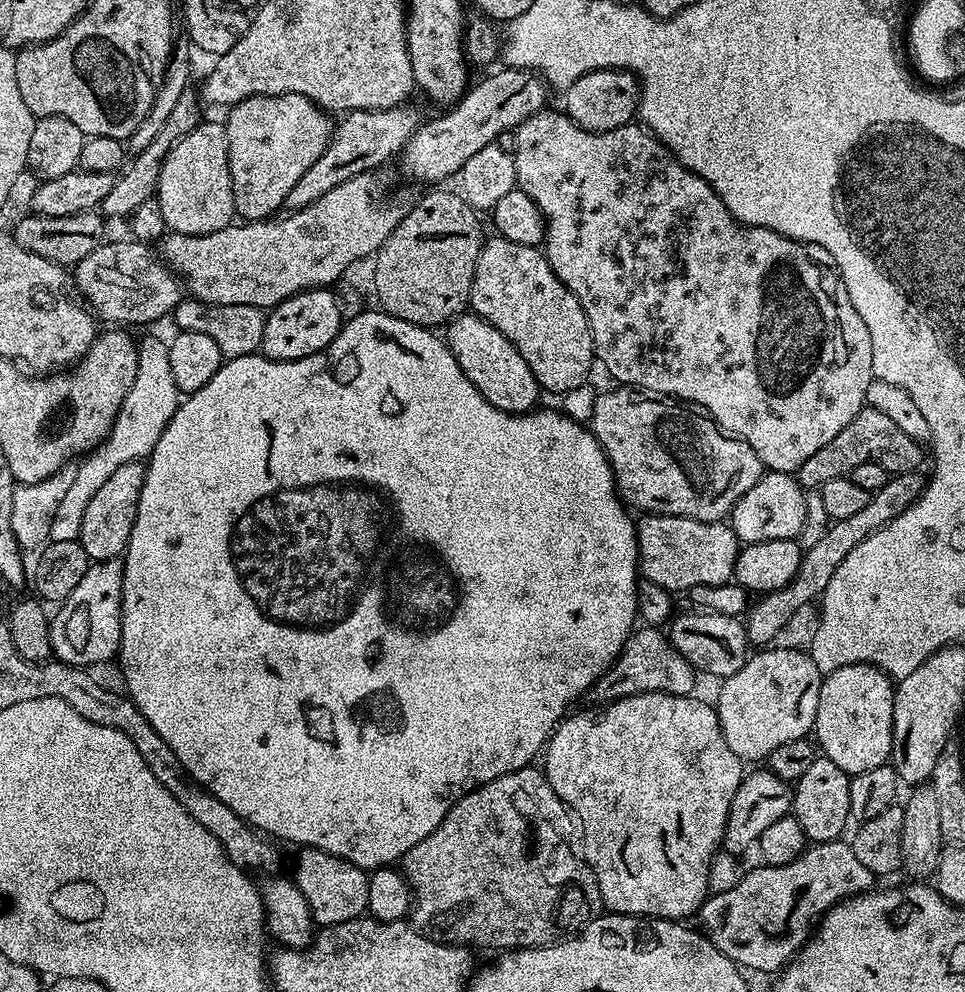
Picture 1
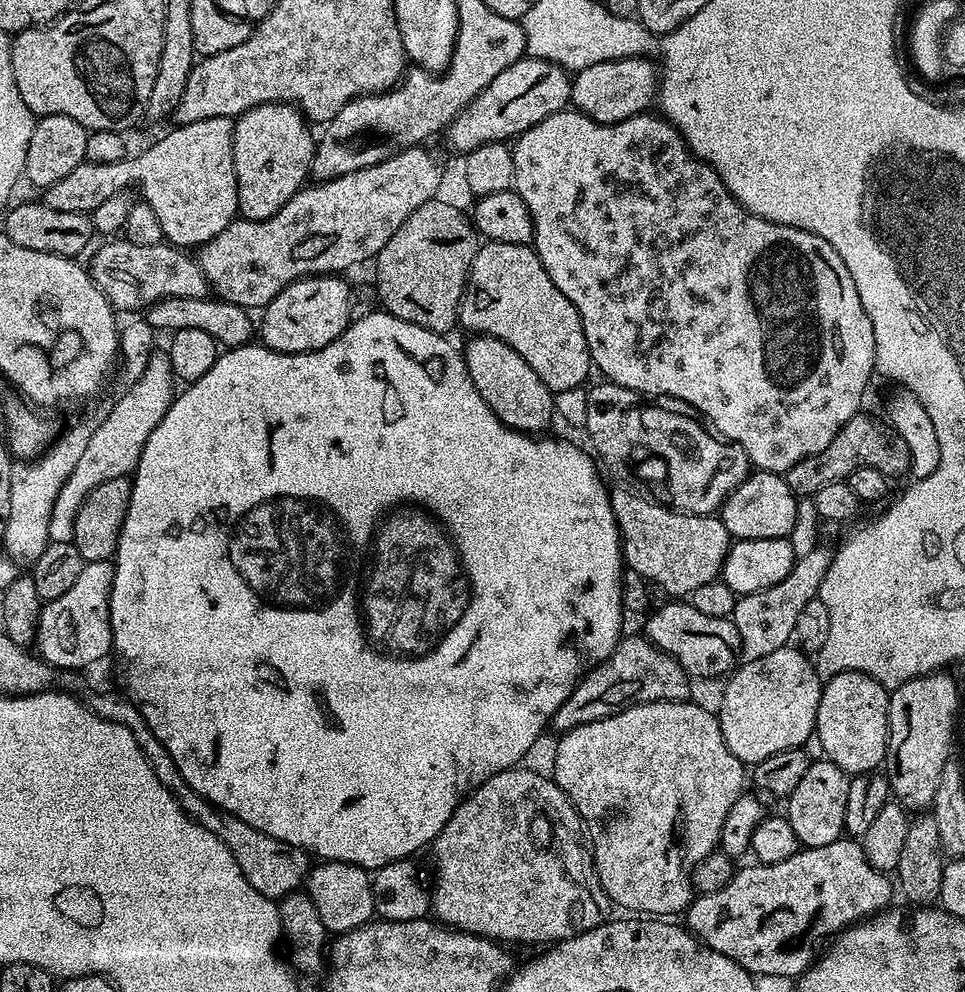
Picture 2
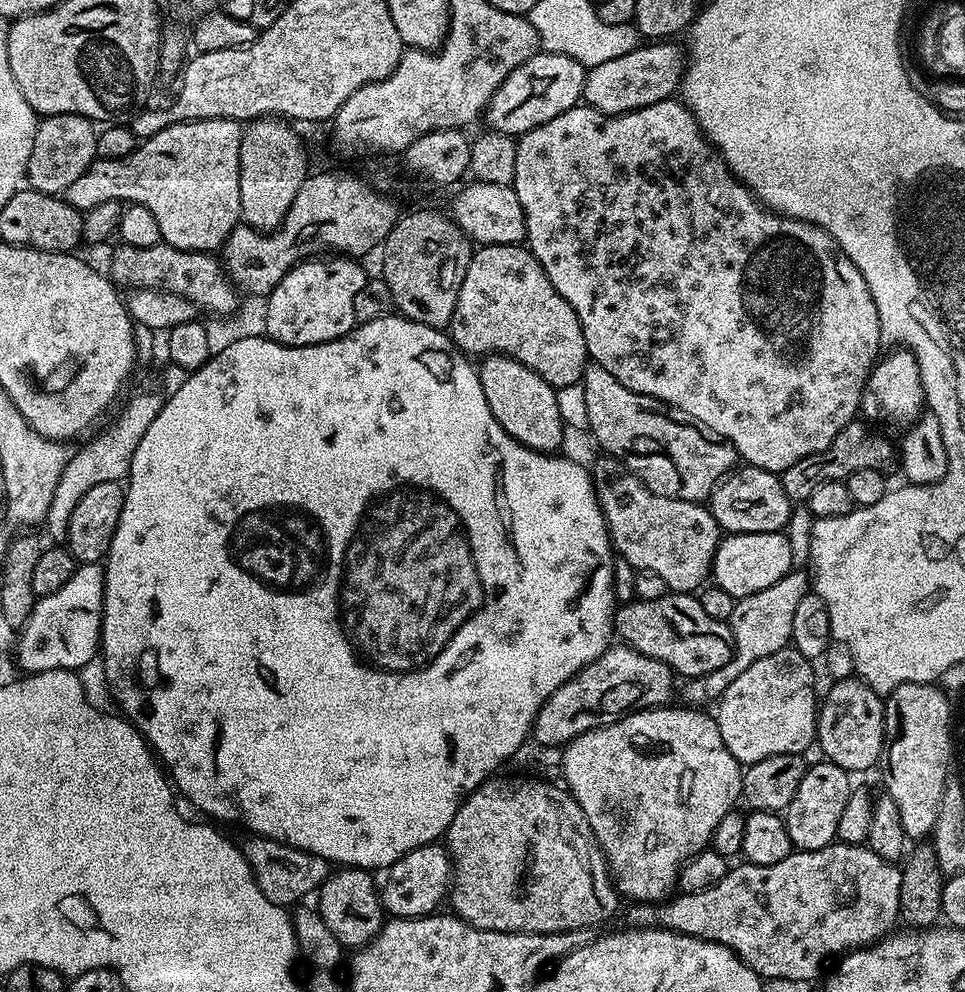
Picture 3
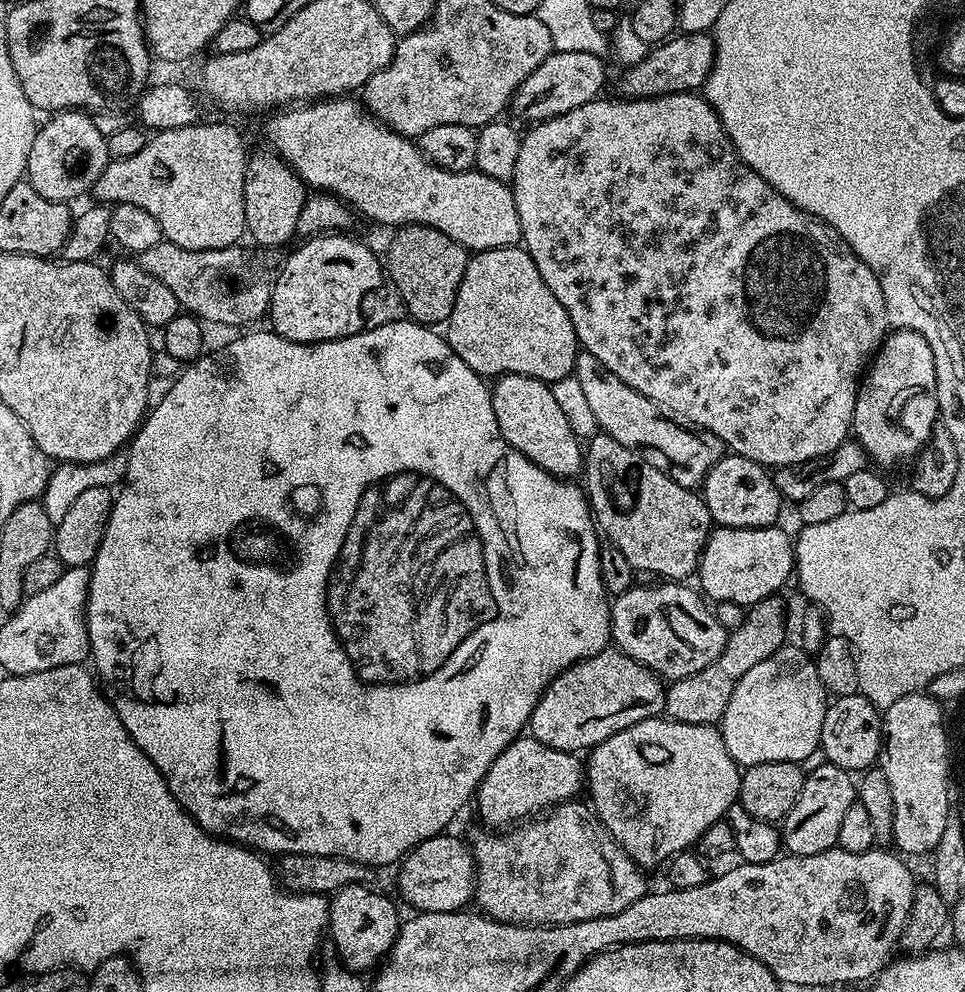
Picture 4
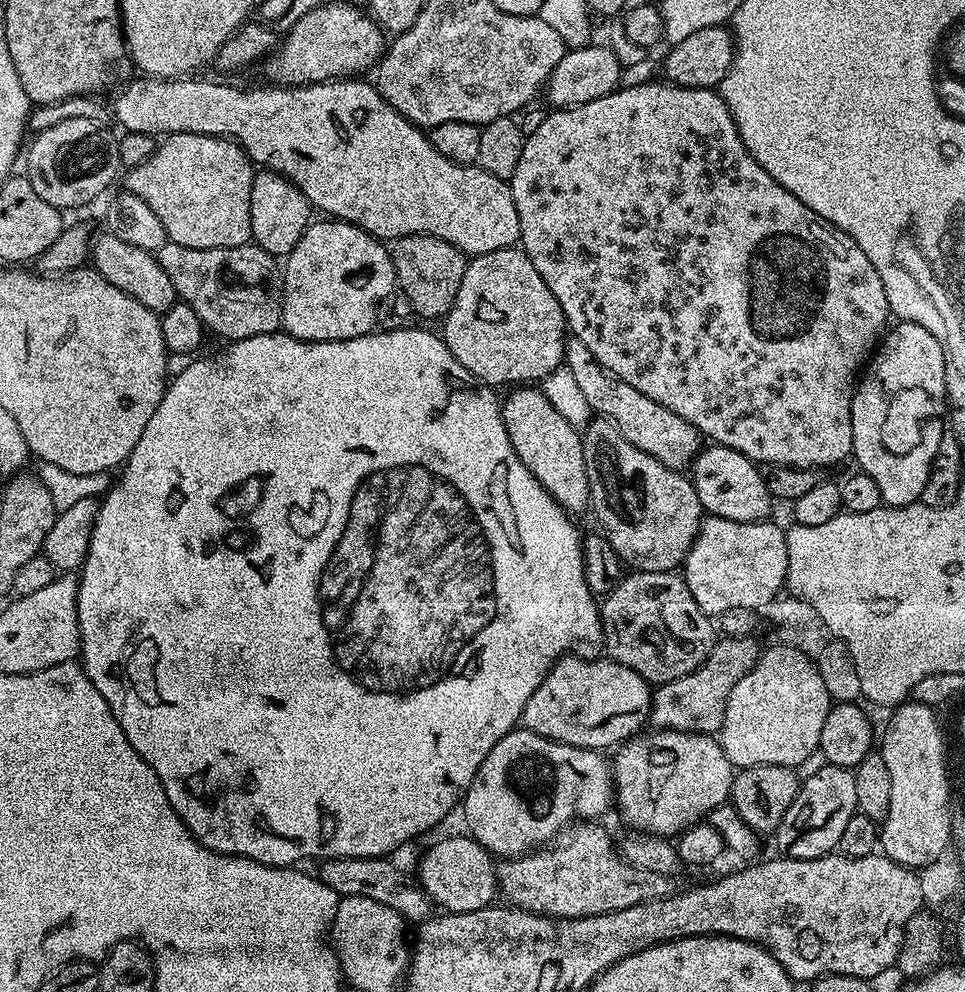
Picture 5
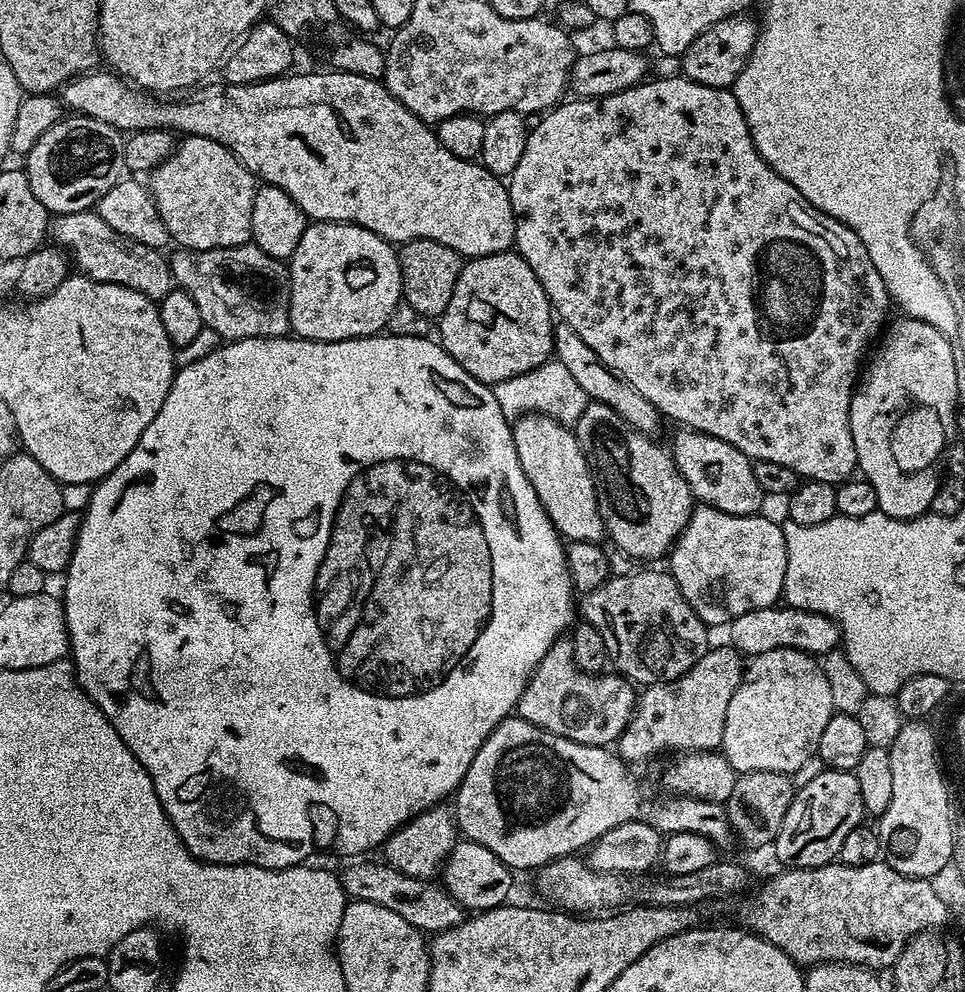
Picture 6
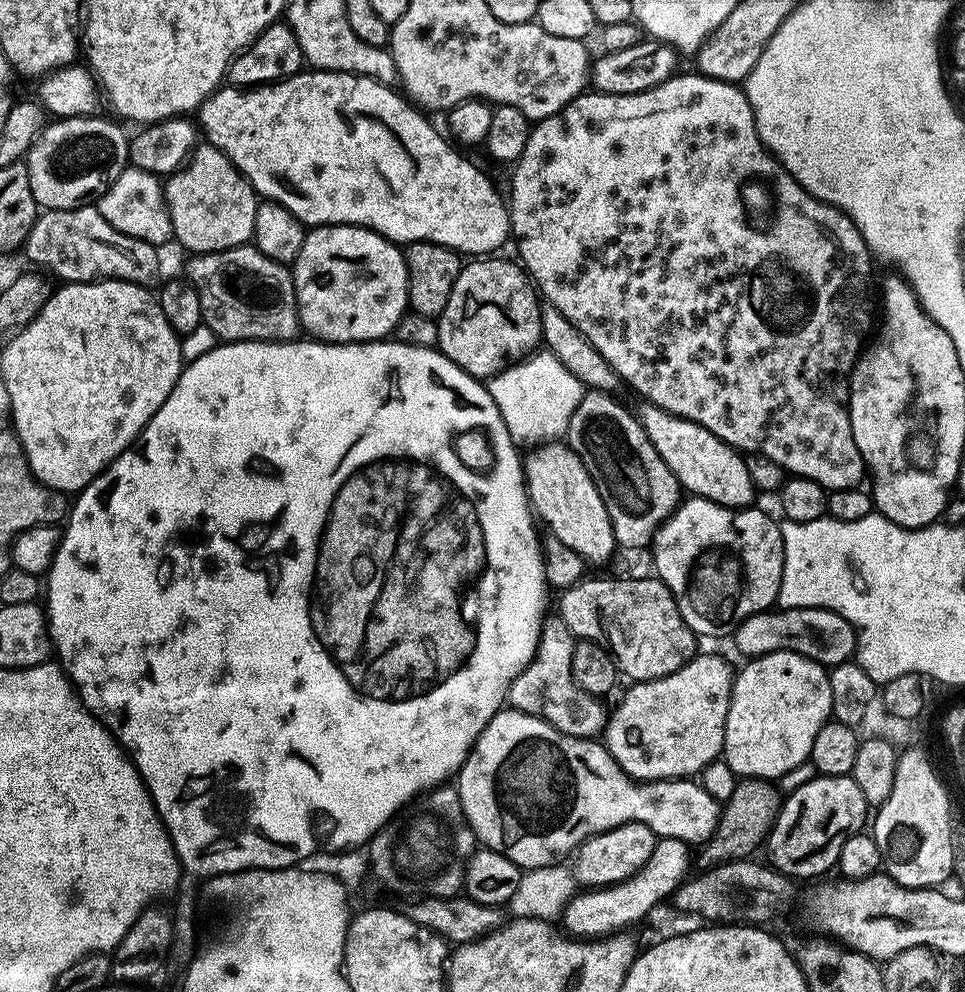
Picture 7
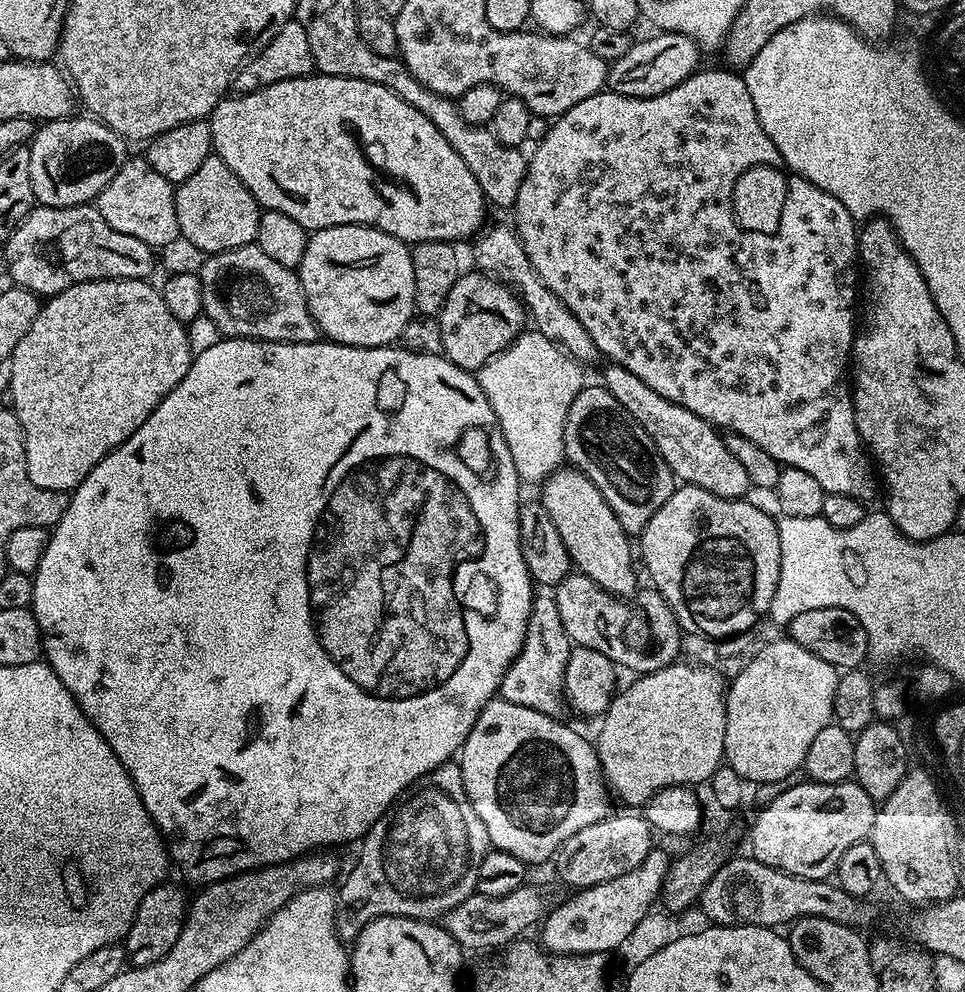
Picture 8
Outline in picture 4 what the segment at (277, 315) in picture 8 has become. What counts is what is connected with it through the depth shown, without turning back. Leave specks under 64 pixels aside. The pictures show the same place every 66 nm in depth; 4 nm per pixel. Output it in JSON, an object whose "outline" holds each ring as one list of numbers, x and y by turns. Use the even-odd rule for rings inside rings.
{"outline":[[163,239,158,246,150,246,150,250,139,253,138,263,146,274,154,274,162,286,167,286,174,293,185,313,209,325,225,324,228,328,243,329,269,315,273,281,252,268,242,249,233,246,218,250,186,250]]}

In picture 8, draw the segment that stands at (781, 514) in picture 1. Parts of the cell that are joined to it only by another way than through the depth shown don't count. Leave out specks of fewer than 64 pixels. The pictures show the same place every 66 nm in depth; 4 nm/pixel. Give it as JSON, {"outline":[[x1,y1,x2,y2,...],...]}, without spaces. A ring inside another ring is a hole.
{"outline":[[609,363,607,367,602,387,610,390,610,394,614,394,621,406,646,430,646,434,650,434,658,454,662,454,677,481,710,490,710,494,718,494,718,498,738,500,747,497,750,485,746,469,735,460,730,450,726,450,724,436,717,429,698,418,698,414,690,414,690,410,650,390,650,386,646,386,642,378,630,374,630,370,614,363]]}

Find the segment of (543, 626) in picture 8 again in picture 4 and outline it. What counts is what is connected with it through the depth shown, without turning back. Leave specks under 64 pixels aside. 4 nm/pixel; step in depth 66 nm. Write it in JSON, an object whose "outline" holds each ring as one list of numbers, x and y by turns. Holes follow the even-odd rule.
{"outline":[[615,646,605,647,590,658,571,664,544,689,532,711,527,731,548,748,573,754,606,742,618,730,634,726,664,712,666,684,655,672]]}

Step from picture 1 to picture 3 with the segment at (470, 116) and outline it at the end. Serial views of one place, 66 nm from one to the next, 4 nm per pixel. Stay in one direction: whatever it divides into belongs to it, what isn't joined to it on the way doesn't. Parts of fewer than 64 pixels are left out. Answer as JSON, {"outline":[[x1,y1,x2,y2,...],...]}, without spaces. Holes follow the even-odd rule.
{"outline":[[538,50,518,70,514,70,498,86,494,98,490,98,484,110,483,119,488,120,487,127,494,132,501,132,513,138,519,138,525,132,566,114,566,110,577,107,584,95,584,83,588,73,583,64,566,54]]}

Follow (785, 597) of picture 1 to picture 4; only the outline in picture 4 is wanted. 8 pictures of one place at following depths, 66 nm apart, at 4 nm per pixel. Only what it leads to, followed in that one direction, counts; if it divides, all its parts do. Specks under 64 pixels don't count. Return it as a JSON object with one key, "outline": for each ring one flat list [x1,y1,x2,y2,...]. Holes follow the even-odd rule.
{"outline":[[779,595,768,596,759,600,745,611,744,621,731,629,728,641,722,654,706,670,698,670,698,674,690,674,681,680,671,681,664,693,664,712,678,722,687,724,719,725,726,714,726,706,730,702,730,694,734,694,734,686,758,662,770,658,779,648,785,647,784,635,788,632,788,624,784,621,784,604]]}

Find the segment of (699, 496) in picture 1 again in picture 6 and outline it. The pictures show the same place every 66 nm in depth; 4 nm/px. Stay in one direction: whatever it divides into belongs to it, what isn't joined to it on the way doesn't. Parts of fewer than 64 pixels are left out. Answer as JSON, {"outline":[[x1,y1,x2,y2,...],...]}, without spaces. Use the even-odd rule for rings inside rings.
{"outline":[[560,322,555,325,554,331,556,333,552,347,554,359,562,366,566,366,566,370,574,377,574,382,578,382,582,390,586,390,589,401,610,406,610,410,614,410,614,414,622,417,634,430,645,434,655,433,655,428,662,423,658,409,650,402,646,402,646,398,642,398,642,394,638,394,638,390,634,390,630,382,618,378,605,364,601,364,596,359,594,350,590,350,590,346,586,346,586,342,582,342,582,338,578,338,574,330,570,330,570,326]]}

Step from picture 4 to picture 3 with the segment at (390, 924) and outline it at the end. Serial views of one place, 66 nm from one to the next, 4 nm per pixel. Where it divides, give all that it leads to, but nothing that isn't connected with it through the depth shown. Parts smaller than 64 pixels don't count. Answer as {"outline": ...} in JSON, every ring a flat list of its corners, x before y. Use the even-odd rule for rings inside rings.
{"outline":[[341,867,333,871,318,893,318,911,322,922,330,926,330,934,338,938,345,949,355,950,369,944,384,926,386,913,380,905,377,881,372,881,373,873,366,868]]}

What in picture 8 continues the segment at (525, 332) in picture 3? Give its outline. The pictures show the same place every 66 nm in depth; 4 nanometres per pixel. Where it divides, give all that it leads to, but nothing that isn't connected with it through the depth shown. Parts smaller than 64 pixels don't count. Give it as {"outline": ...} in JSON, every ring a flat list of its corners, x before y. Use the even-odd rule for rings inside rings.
{"outline":[[479,270,465,271,454,282,446,306,439,314,443,355,460,368,475,373,487,360,509,348,526,328,526,309,509,285]]}

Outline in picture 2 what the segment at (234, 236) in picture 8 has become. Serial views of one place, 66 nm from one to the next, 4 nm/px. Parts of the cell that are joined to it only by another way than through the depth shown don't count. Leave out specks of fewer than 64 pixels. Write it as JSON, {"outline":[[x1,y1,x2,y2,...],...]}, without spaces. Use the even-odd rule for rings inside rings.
{"outline":[[233,117,206,118,202,122,181,124,173,127,157,144,152,144,141,156,129,155,122,162,90,162,83,160,66,178,58,178,43,193,42,200,52,210,63,210,66,214,90,214,106,198,114,198,114,194,132,188,140,188,143,203,158,214,158,222,162,226,162,234,167,243,181,250,196,250,200,245,210,242,210,238,218,238,230,222,238,216,238,182,234,174,234,130]]}

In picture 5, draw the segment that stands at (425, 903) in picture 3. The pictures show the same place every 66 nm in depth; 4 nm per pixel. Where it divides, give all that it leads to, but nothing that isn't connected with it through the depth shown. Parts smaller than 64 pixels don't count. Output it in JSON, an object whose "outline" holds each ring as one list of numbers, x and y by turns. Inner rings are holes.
{"outline":[[448,836,425,850,420,860,418,883,433,905,440,907,441,904,445,913,482,910,489,907,495,901,492,899,498,896,496,869,492,853,471,836]]}

